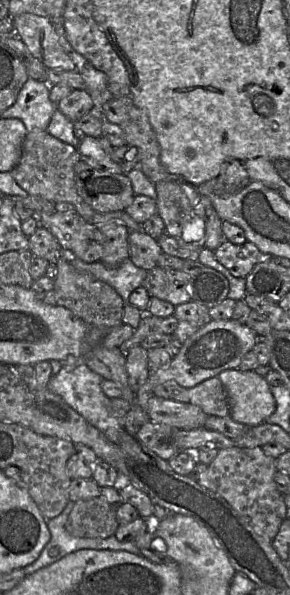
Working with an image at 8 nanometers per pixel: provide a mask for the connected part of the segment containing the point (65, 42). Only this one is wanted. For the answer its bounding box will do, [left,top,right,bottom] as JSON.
[52,16,114,117]

